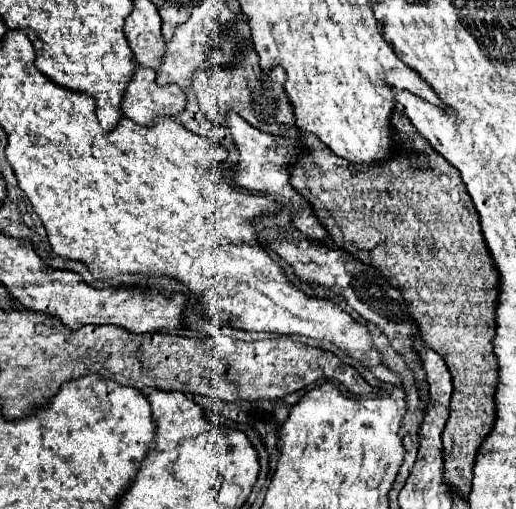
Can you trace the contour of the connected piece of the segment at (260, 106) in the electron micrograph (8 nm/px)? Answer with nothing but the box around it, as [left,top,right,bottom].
[193,45,295,135]

